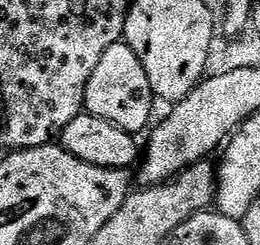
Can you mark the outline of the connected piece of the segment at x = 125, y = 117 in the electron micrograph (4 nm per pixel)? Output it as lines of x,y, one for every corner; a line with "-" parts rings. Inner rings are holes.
123,40
110,44
110,48
106,48
106,52
102,54
102,60
98,62
98,68
94,68
94,76
90,76
86,84
85,111
122,128
128,134
140,136
140,133
143,135
153,125
152,102
154,103
154,95
150,76
146,74
146,68
142,66
142,60
138,60
134,48
130,48

